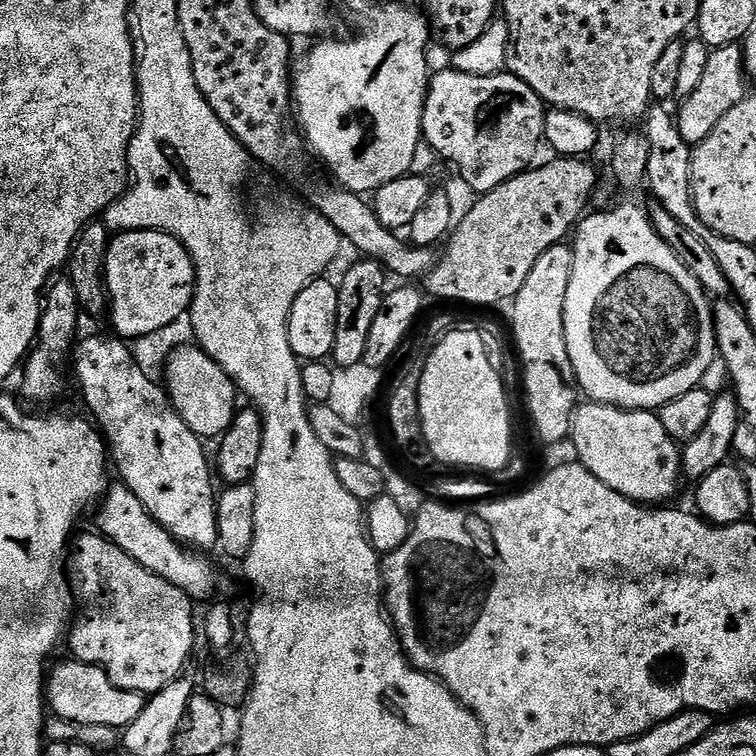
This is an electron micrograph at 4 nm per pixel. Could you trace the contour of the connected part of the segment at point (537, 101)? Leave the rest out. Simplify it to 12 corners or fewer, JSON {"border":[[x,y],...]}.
{"border":[[511,70],[440,72],[423,139],[483,194],[533,167],[546,105]]}

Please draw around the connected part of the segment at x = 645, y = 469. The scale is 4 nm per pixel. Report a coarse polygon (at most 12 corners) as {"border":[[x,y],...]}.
{"border":[[584,402],[570,444],[610,490],[660,506],[681,445],[652,410]]}

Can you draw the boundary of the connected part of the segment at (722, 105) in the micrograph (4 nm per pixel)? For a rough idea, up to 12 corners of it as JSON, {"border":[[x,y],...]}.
{"border":[[740,44],[709,51],[706,74],[678,112],[682,138],[701,144],[743,102]]}

